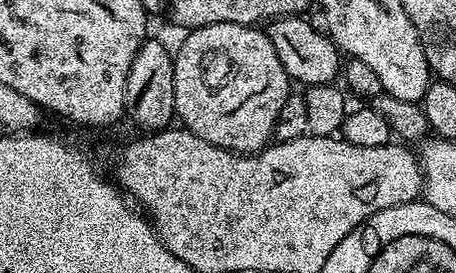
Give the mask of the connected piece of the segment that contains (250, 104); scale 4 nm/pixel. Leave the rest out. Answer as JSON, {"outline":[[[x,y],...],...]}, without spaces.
{"outline":[[[210,23],[187,34],[175,50],[174,107],[183,128],[232,153],[259,153],[273,140],[278,111],[290,95],[290,78],[263,28]]]}

